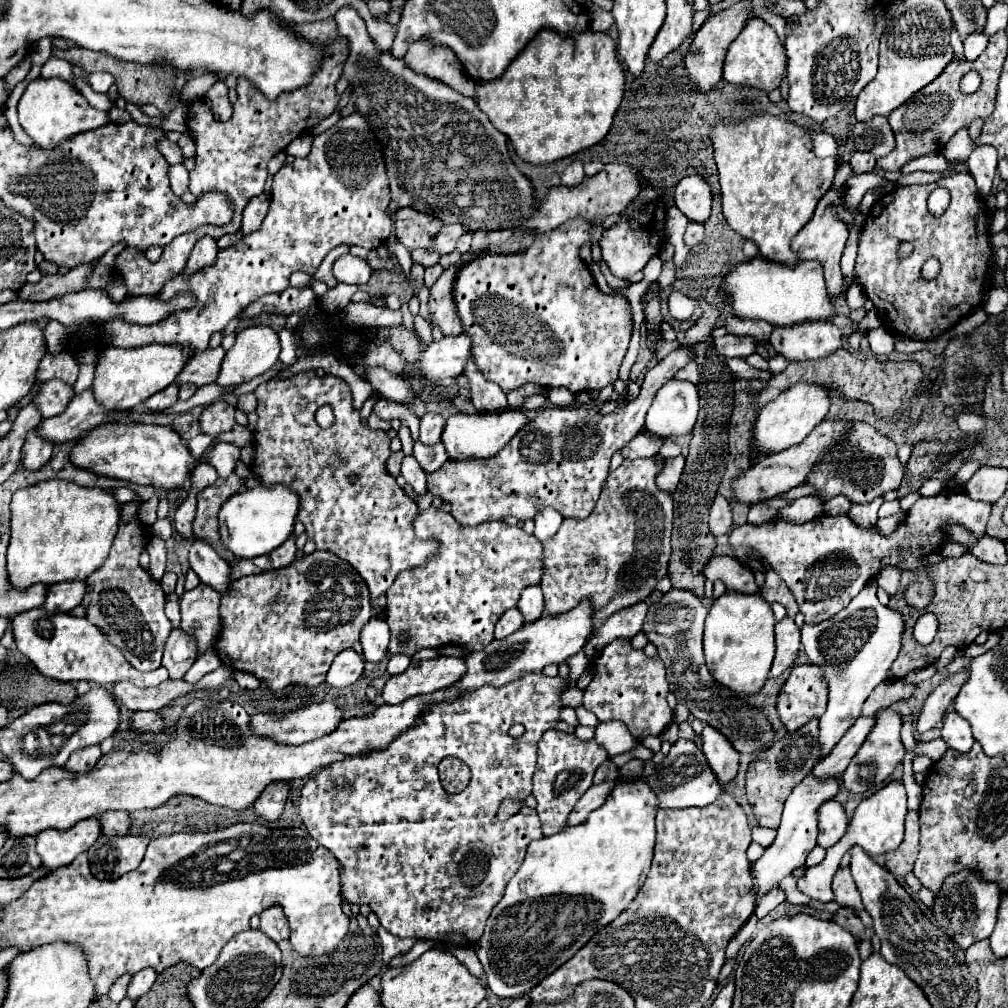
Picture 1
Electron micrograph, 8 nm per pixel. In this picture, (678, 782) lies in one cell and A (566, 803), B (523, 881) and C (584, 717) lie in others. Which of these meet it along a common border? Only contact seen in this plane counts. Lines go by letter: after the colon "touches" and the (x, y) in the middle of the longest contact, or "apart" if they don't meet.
A: apart
B: touches (652, 791)
C: apart

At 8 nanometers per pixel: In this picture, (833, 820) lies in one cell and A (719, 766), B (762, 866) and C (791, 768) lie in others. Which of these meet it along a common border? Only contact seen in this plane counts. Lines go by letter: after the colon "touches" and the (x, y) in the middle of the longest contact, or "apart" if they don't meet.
A: apart
B: touches (817, 818)
C: apart

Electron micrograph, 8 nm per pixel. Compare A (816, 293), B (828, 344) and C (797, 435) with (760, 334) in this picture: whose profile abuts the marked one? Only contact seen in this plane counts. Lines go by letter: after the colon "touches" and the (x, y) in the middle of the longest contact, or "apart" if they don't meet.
A: touches (755, 318)
B: touches (770, 334)
C: apart

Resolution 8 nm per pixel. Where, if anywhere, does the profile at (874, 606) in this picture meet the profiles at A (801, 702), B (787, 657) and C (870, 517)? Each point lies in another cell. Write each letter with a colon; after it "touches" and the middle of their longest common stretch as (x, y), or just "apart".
A: touches (827, 685)
B: touches (800, 638)
C: apart

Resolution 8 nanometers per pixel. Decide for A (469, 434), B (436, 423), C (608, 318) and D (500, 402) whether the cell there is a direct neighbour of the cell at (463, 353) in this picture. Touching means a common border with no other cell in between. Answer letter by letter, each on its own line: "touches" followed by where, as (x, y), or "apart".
A: apart
B: apart
C: touches (471, 344)
D: touches (465, 366)

